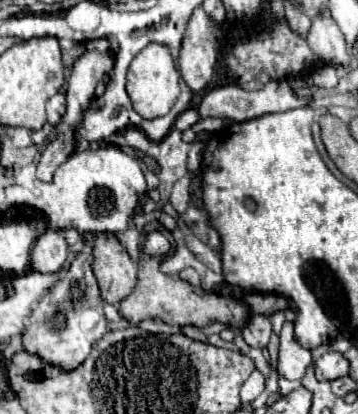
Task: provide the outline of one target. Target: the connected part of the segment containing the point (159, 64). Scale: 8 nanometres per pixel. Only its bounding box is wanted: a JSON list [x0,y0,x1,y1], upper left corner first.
[127,44,179,118]

